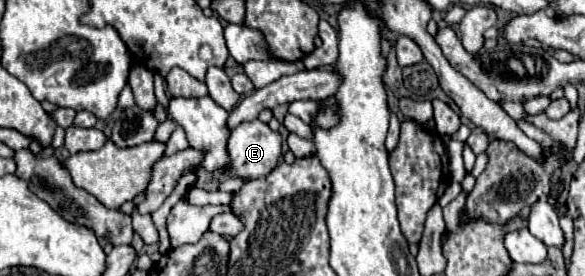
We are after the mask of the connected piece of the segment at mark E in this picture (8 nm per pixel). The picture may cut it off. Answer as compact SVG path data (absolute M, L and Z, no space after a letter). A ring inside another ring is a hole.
M261 120L243 122L235 130L231 130L231 136L227 140L227 154L231 162L221 170L227 178L245 178L245 180L261 178L267 176L281 158L281 136Z

